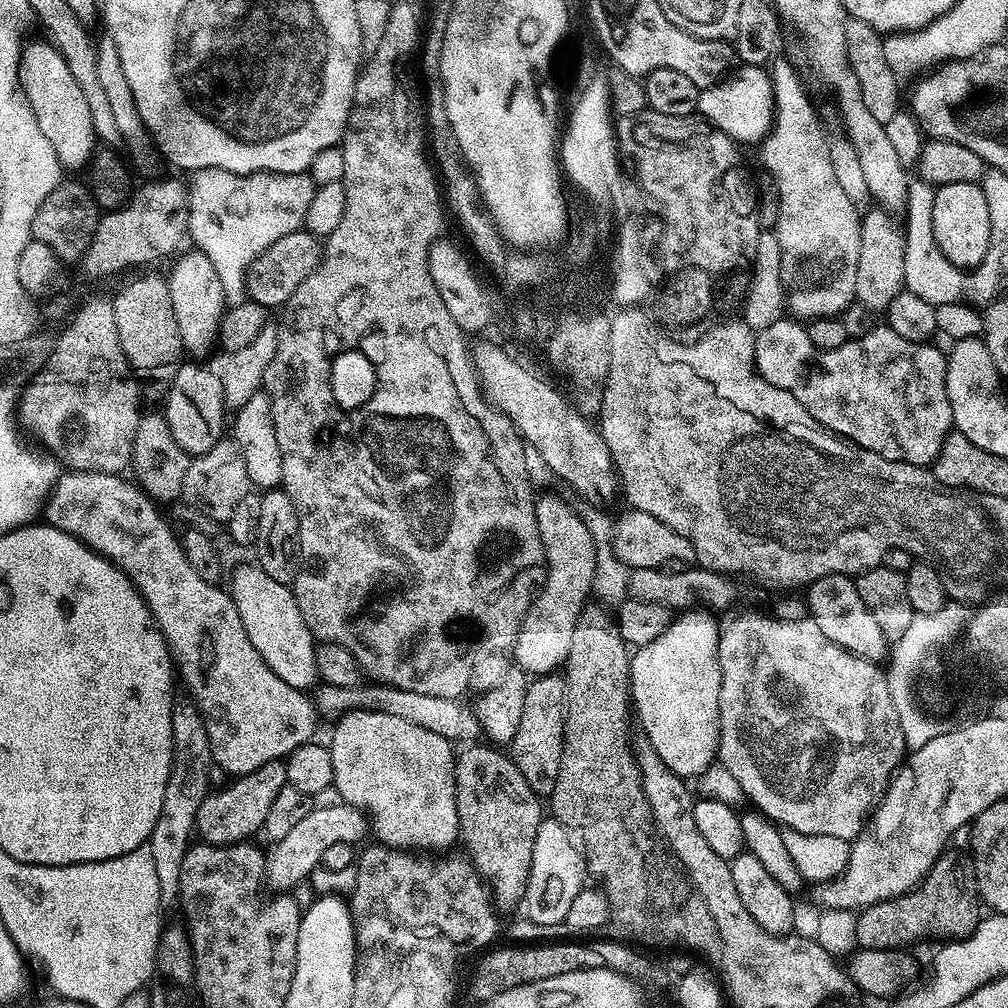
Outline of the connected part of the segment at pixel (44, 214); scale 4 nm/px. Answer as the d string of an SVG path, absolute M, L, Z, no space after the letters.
M61 179L60 184L50 190L46 202L38 206L38 214L34 214L32 239L46 242L46 246L50 246L50 250L54 250L56 257L65 265L75 265L87 254L101 215L102 209L92 197L92 189L87 183Z

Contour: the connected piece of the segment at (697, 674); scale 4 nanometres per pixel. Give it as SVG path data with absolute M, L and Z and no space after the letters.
M684 610L679 613L654 642L641 644L631 653L632 686L630 704L634 716L640 719L642 734L654 746L658 758L674 770L674 774L685 778L699 778L717 759L720 751L720 711L718 694L722 686L718 666L718 642L721 625L711 611Z

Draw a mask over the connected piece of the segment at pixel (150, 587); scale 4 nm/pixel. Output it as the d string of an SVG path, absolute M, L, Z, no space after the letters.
M65 471L42 505L43 519L58 530L78 538L99 556L105 556L111 564L122 569L140 591L140 597L146 602L164 635L164 641L168 643L179 679L181 676L188 687L185 688L187 695L196 703L206 722L213 765L235 778L258 770L258 766L266 766L266 762L284 760L298 746L309 743L315 737L312 736L318 721L315 703L303 691L282 682L270 670L246 636L238 608L229 593L220 584L202 582L202 578L198 578L198 570L186 562L183 543L177 536L175 538L163 518L156 513L153 501L131 479L124 478L115 472Z

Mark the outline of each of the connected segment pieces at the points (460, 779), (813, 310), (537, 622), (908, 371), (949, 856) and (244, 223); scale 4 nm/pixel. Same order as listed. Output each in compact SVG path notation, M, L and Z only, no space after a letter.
M472 742L456 752L456 805L458 806L458 822L460 823L459 839L464 840L466 855L484 877L492 894L493 905L497 909L512 908L524 899L524 891L528 885L528 871L534 854L534 838L538 834L538 826L545 819L546 808L540 805L541 797L530 790L530 782L522 778L522 770L512 761L511 755L504 756L499 747L487 743Z
M777 58L770 65L770 75L776 114L772 117L772 127L764 137L759 151L761 150L760 156L764 159L763 171L769 172L776 179L781 199L781 210L774 231L782 250L782 282L786 293L786 308L800 322L820 320L823 316L839 317L856 298L854 281L858 278L862 218L850 198L846 198L846 190L838 186L834 165L830 163L828 136L820 125L820 116L816 113L795 66L788 60Z
M537 495L535 501L538 534L542 538L542 546L544 547L546 571L538 591L533 595L532 604L524 615L524 621L516 635L516 642L510 649L515 667L527 672L532 678L555 673L570 654L570 641L574 634L574 626L578 622L584 605L589 603L592 578L595 572L595 544L590 530L587 528L585 517L579 516L560 496Z
M781 318L774 322L774 326L766 326L756 332L756 345L754 346L754 358L756 359L756 372L770 386L778 386L778 390L786 390L798 398L798 402L806 411L816 419L819 427L851 442L855 447L865 448L882 458L901 460L907 464L930 466L938 458L938 450L942 450L942 442L946 442L949 432L953 431L952 411L950 410L950 398L946 394L946 366L948 357L942 351L939 352L932 342L918 342L902 338L894 330L887 326L873 326L865 336L850 338L836 350L820 350L810 342L810 334L803 323L792 318Z
M945 850L912 891L878 902L856 917L857 945L870 950L900 950L919 936L963 938L982 919L982 901L972 872L972 861L960 852Z
M202 168L197 172L191 173L190 179L187 181L188 186L188 236L193 240L195 247L206 254L206 258L210 258L210 262L214 265L214 270L218 273L218 278L222 282L222 294L225 301L229 305L243 304L246 299L246 289L244 287L244 278L248 275L248 268L258 258L258 254L262 254L262 250L266 250L274 242L278 242L278 238L282 238L291 232L301 231L304 219L306 218L306 210L310 210L310 202L314 198L318 185L312 180L311 176L302 172L294 174L284 174L282 172L251 172L243 176L242 174L230 174L230 170L218 170L217 168Z

